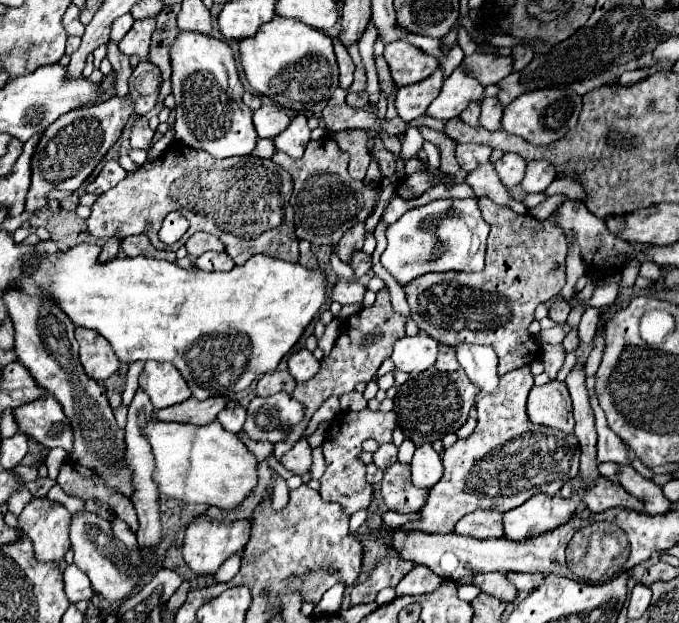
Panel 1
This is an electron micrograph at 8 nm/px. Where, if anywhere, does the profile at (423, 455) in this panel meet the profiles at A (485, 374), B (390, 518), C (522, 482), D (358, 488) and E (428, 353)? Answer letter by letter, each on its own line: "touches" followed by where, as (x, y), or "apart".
A: apart
B: apart
C: touches (441, 476)
D: apart
E: apart

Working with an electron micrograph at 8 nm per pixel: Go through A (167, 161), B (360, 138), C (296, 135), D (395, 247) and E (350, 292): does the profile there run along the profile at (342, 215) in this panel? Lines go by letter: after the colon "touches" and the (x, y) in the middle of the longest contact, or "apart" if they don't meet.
A: touches (291, 194)
B: touches (347, 160)
C: touches (291, 156)
D: apart
E: apart

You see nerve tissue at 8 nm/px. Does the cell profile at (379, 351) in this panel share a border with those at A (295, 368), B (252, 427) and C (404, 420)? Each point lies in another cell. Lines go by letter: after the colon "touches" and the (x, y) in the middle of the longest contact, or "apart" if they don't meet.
A: touches (313, 376)
B: touches (300, 403)
C: apart

